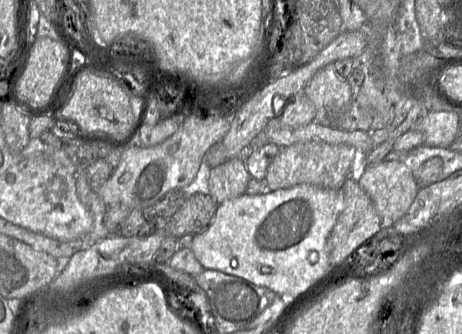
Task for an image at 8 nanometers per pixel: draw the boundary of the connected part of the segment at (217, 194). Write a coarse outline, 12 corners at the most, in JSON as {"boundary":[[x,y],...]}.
{"boundary":[[241,157],[209,171],[218,203],[246,193],[251,176]]}

